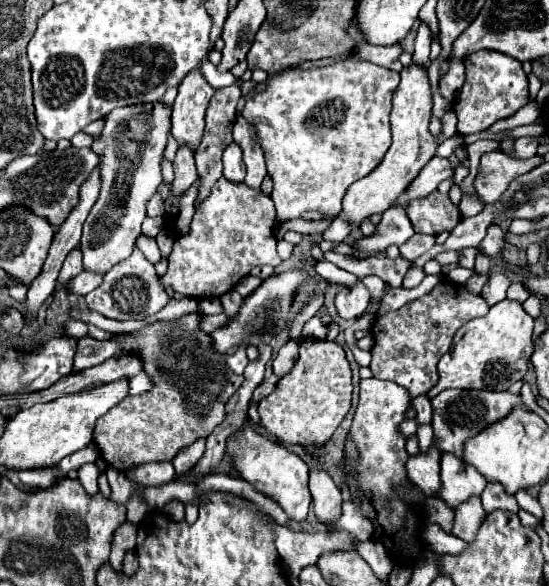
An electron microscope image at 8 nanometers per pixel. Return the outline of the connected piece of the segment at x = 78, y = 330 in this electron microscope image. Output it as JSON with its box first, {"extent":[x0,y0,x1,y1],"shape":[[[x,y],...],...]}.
{"extent":[65,320,87,338],"shape":[[[69,320],[65,322],[65,330],[69,336],[73,338],[83,338],[87,336],[87,324],[85,322],[79,322],[79,320]]]}

